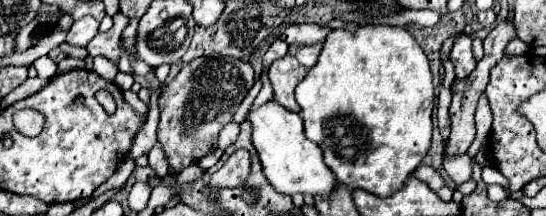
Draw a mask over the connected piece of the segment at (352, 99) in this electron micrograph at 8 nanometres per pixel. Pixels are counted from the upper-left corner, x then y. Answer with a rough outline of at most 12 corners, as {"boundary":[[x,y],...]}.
{"boundary":[[404,27],[334,29],[296,87],[350,191],[390,197],[432,143]]}

